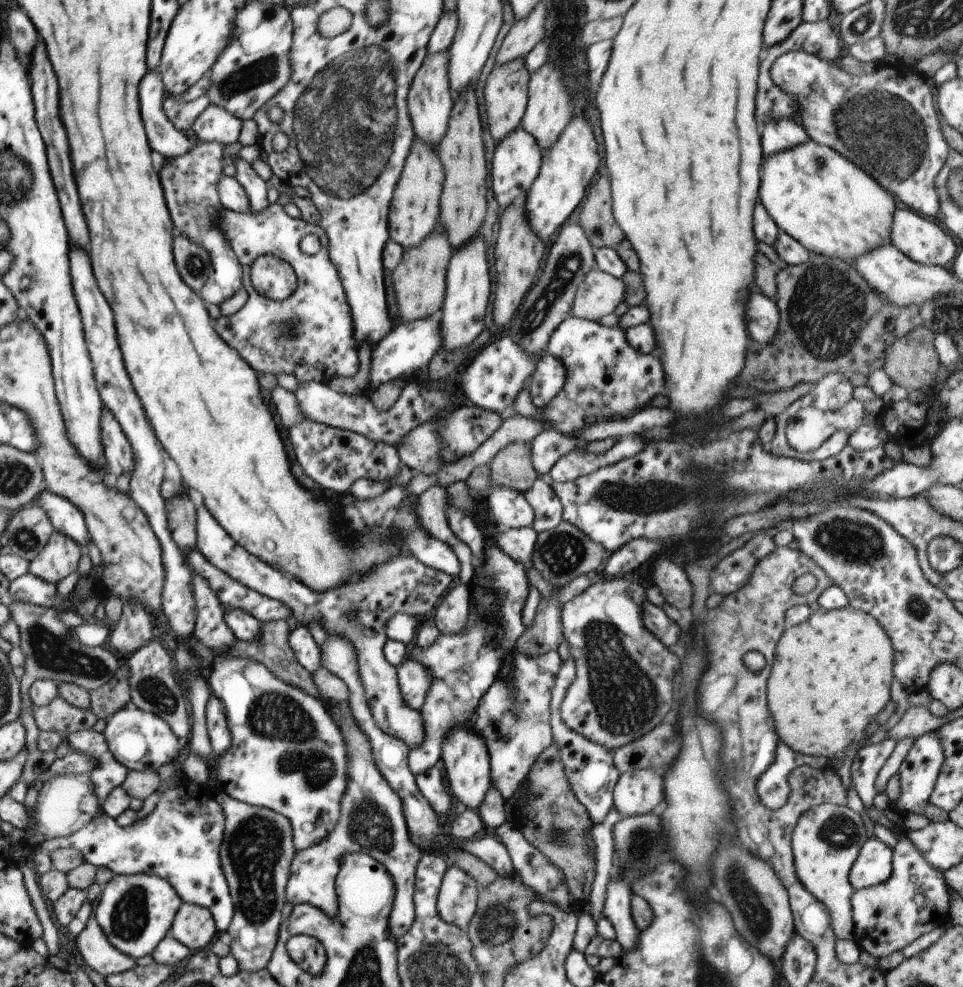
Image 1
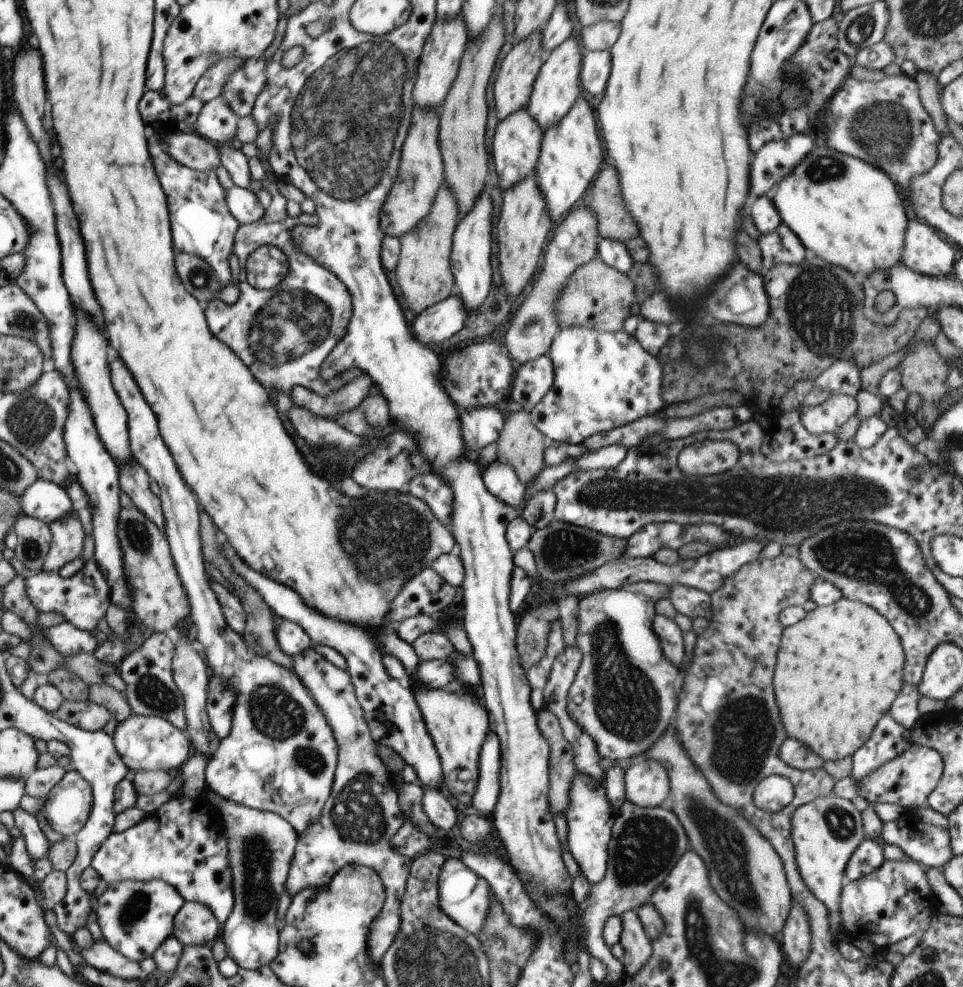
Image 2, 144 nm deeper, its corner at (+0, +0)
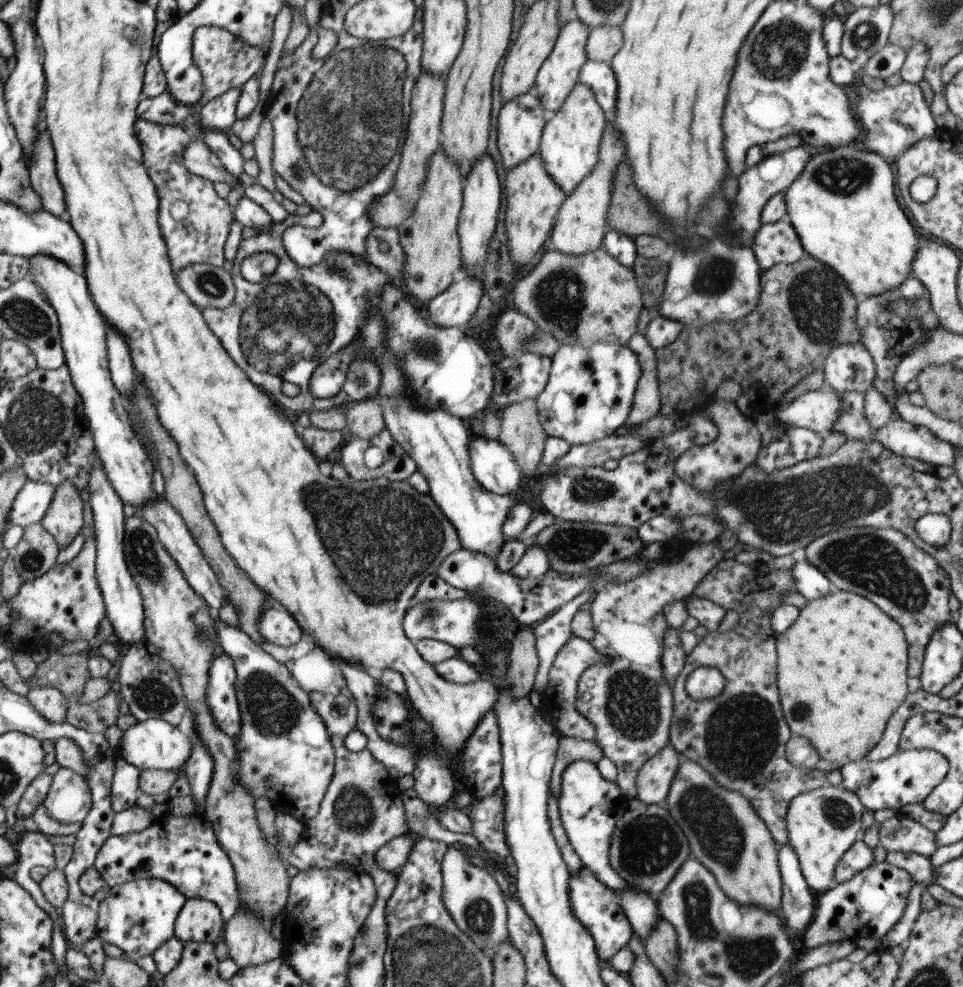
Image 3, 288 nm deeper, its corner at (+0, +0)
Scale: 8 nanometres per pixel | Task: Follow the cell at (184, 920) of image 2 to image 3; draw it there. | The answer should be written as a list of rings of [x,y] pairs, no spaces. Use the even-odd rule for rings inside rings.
[[[191,898],[191,900],[185,900],[183,908],[175,918],[173,938],[177,938],[183,944],[187,942],[215,944],[223,926],[225,922],[219,910],[215,908],[215,904],[201,898]]]

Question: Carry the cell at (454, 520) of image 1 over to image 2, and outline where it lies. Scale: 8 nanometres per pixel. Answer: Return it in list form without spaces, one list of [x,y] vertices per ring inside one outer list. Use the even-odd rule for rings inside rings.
[[[425,474],[409,482],[409,496],[423,500],[433,516],[443,528],[451,530],[451,514],[453,514],[453,490],[449,482],[437,474]]]

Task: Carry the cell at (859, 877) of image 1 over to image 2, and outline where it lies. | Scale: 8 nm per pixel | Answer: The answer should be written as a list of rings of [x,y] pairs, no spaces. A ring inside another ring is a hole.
[[[865,838],[853,852],[851,860],[847,862],[845,868],[845,880],[855,882],[861,876],[871,876],[879,872],[879,866],[885,862],[885,852],[883,846],[873,842],[871,838]]]

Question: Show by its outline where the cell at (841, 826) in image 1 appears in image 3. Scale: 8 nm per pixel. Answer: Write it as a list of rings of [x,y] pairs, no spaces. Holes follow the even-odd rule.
[[[821,786],[817,790],[795,796],[789,802],[785,824],[787,824],[787,844],[799,858],[801,874],[815,896],[825,894],[833,888],[835,866],[841,856],[855,844],[855,836],[861,828],[861,802],[853,792],[833,786]]]

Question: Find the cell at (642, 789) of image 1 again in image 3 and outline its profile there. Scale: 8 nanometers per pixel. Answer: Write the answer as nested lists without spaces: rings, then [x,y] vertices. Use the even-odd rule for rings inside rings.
[[[667,744],[661,752],[657,752],[657,756],[649,758],[639,768],[635,778],[635,786],[637,786],[635,798],[649,806],[657,806],[661,800],[665,800],[679,764],[681,764],[681,756]]]

